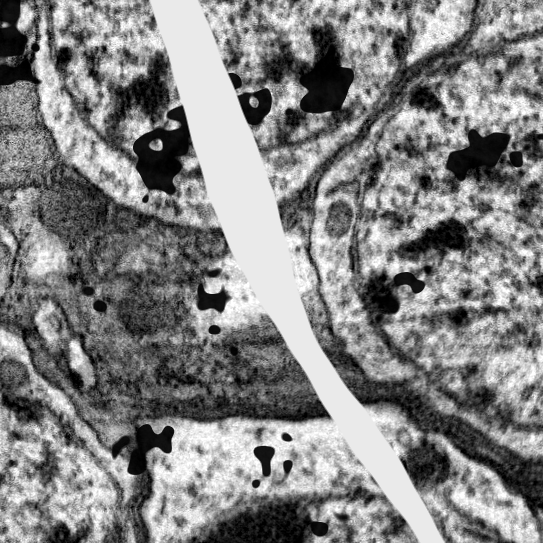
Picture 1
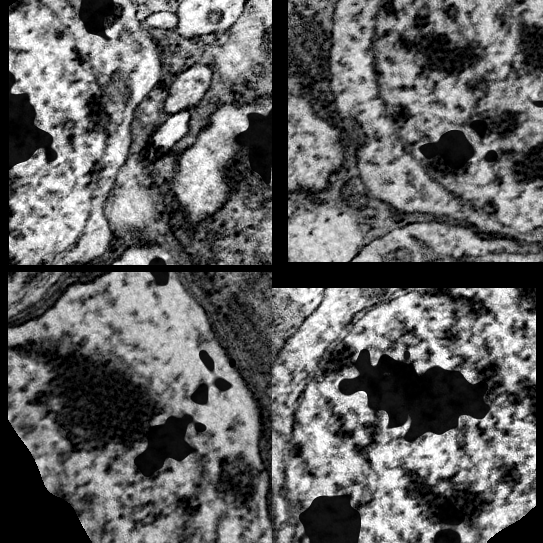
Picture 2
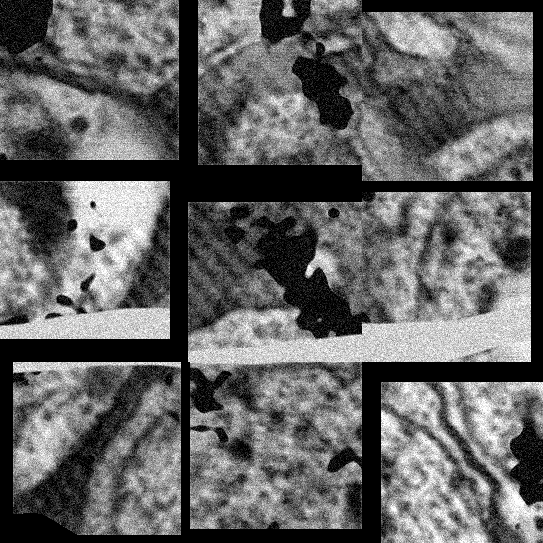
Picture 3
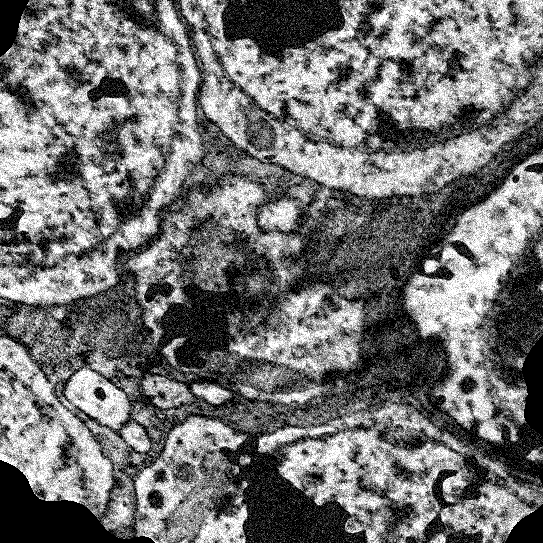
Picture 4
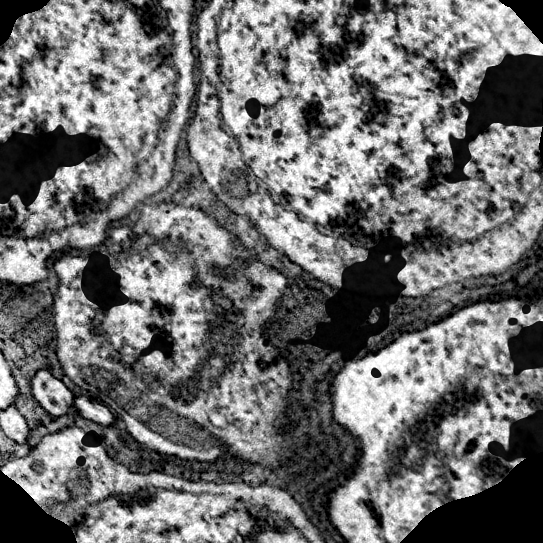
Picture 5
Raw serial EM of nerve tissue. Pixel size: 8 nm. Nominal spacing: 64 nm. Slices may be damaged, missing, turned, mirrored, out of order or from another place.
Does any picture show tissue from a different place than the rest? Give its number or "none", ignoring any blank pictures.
none

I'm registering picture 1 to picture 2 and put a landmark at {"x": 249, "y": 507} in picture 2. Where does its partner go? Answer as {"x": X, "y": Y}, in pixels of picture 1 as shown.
{"x": 452, "y": 468}

